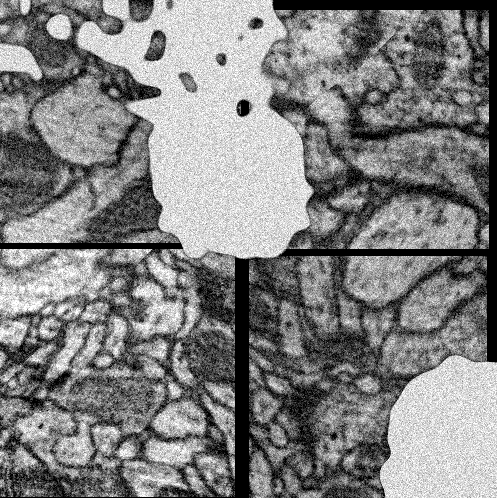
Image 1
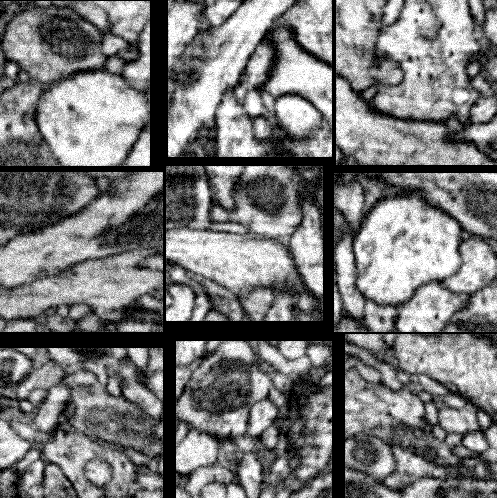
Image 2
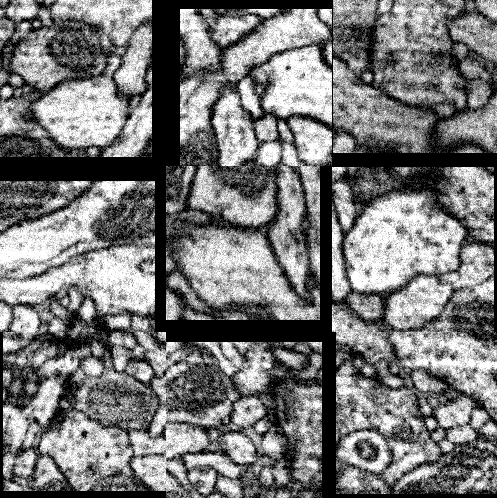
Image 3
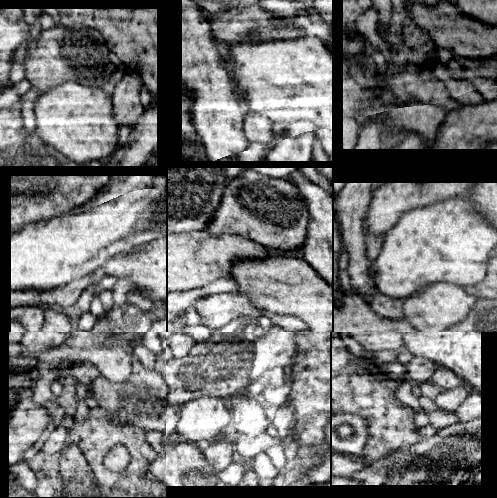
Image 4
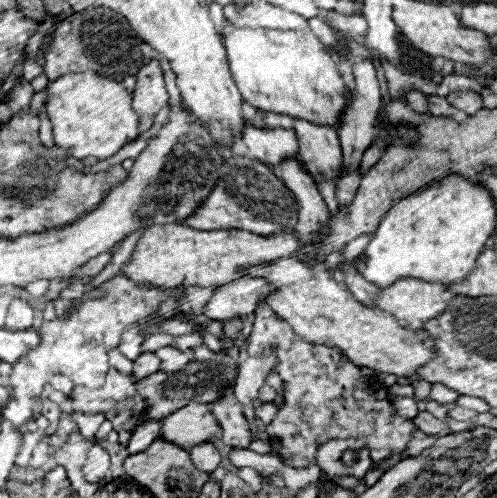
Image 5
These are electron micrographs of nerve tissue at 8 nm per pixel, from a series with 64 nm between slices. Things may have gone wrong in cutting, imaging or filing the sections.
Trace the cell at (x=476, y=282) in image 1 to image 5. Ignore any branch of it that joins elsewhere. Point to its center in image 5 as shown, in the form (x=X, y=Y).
(x=413, y=303)

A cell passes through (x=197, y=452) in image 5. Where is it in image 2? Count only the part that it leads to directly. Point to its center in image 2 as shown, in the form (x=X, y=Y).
(x=215, y=494)

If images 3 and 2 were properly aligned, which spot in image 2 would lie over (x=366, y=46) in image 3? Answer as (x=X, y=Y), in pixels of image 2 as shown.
(x=363, y=59)

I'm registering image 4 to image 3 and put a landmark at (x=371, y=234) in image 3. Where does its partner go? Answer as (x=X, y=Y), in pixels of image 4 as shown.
(x=399, y=250)

